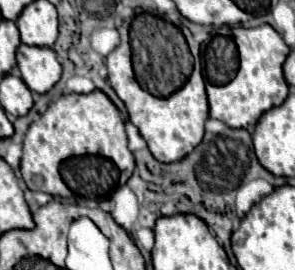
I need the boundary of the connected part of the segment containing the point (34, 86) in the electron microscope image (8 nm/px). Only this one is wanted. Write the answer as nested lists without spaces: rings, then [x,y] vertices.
[[[21,44],[17,50],[17,66],[29,90],[37,94],[45,94],[61,78],[61,64],[55,52],[45,46]]]

